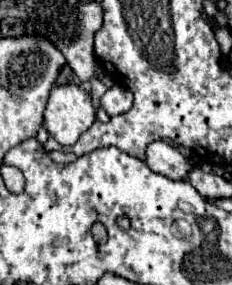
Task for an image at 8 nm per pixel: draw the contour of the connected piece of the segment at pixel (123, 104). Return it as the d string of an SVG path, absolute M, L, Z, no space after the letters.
M114 85L104 93L104 97L100 99L100 105L110 117L116 117L116 115L122 115L128 109L132 109L132 101L134 99L132 99L130 89L126 89L122 85Z

